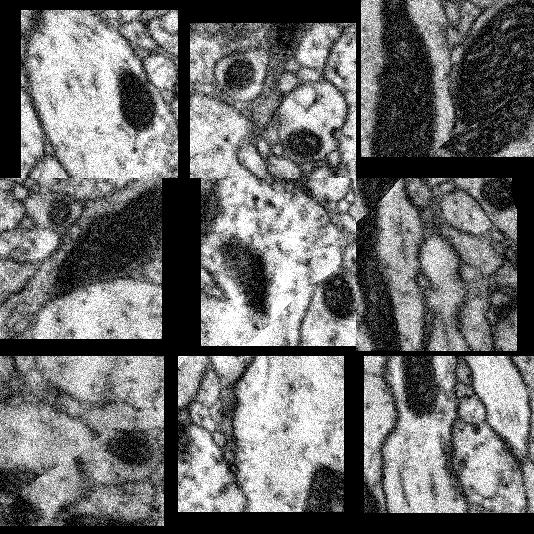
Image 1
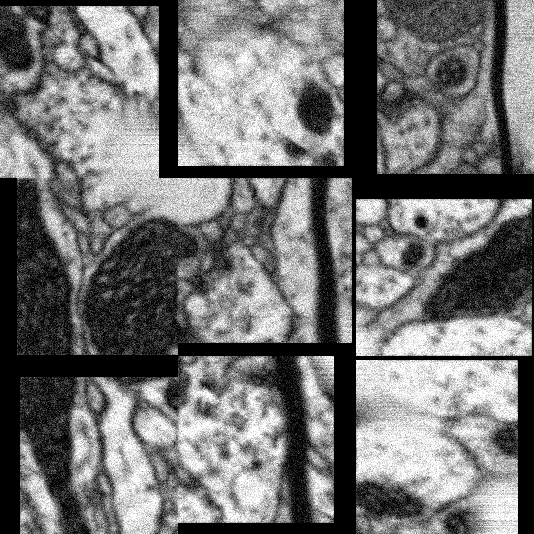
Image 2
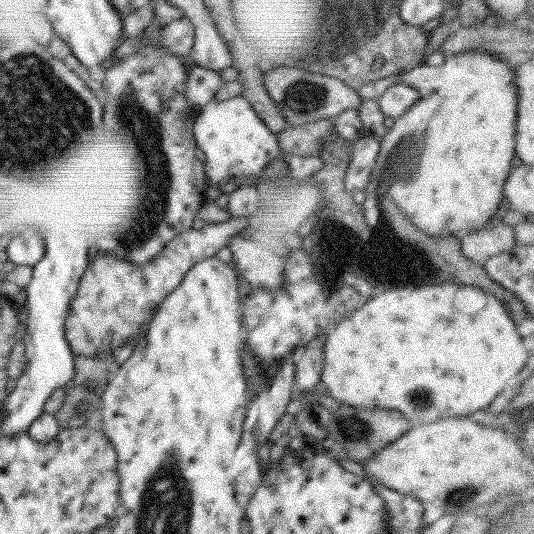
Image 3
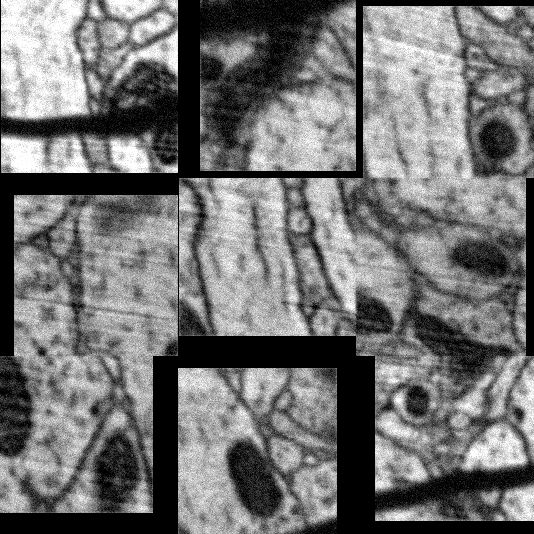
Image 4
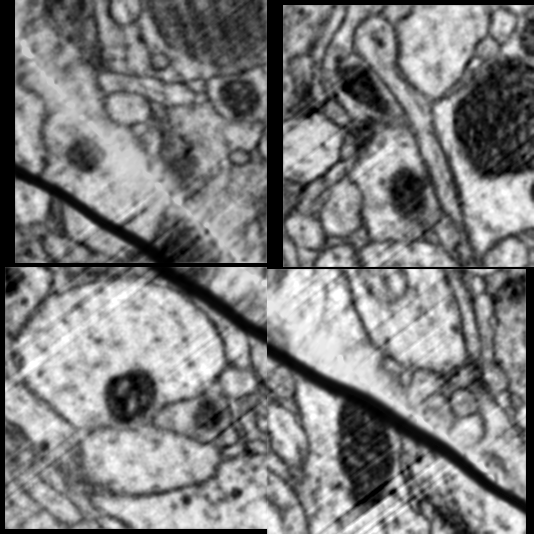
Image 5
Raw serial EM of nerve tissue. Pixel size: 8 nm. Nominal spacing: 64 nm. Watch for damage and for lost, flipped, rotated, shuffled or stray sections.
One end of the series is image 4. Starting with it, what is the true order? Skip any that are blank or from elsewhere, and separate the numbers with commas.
4, 1, 2, 3, 5

